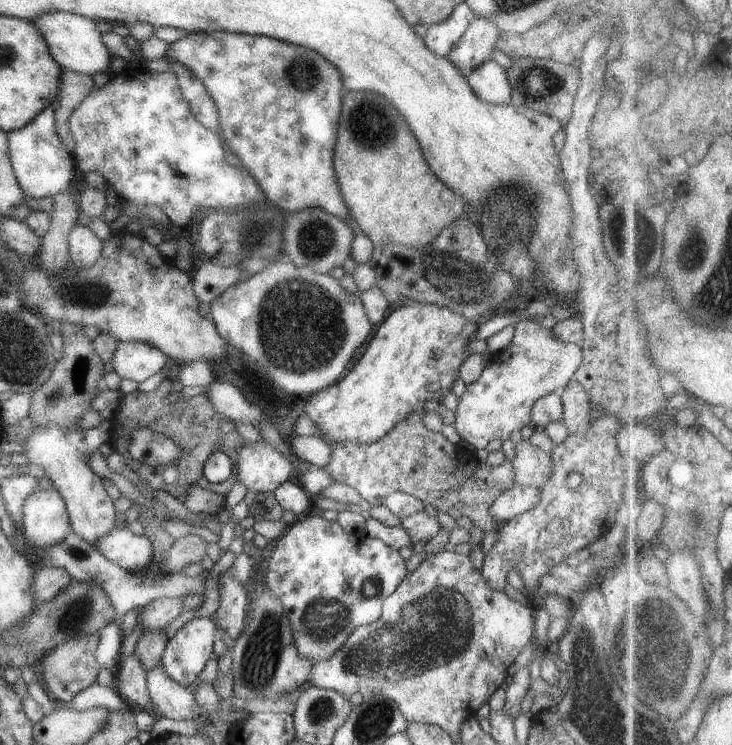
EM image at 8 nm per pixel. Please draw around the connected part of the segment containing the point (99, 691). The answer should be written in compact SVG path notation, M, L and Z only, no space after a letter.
M95 681L94 684L90 684L78 692L78 696L74 696L74 700L71 700L71 706L79 711L104 707L124 712L127 708L127 702L118 696L114 687L102 686L98 681Z

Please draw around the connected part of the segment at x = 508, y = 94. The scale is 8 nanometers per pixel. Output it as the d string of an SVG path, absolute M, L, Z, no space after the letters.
M494 59L474 68L466 78L469 87L481 100L494 105L512 103L512 88L507 70L504 70Z

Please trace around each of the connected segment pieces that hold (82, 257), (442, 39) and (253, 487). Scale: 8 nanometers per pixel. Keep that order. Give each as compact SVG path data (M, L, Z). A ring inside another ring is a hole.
M80 224L68 234L69 264L90 268L102 256L103 242L89 227Z
M462 2L447 20L428 27L423 43L431 52L446 57L448 52L463 38L473 16L470 6Z
M264 439L254 444L245 442L238 450L237 458L236 482L239 481L246 490L256 494L274 492L290 478L290 472L294 469L293 462Z

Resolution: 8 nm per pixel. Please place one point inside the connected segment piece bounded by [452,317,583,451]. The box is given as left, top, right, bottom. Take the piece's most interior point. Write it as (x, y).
(535, 363)

